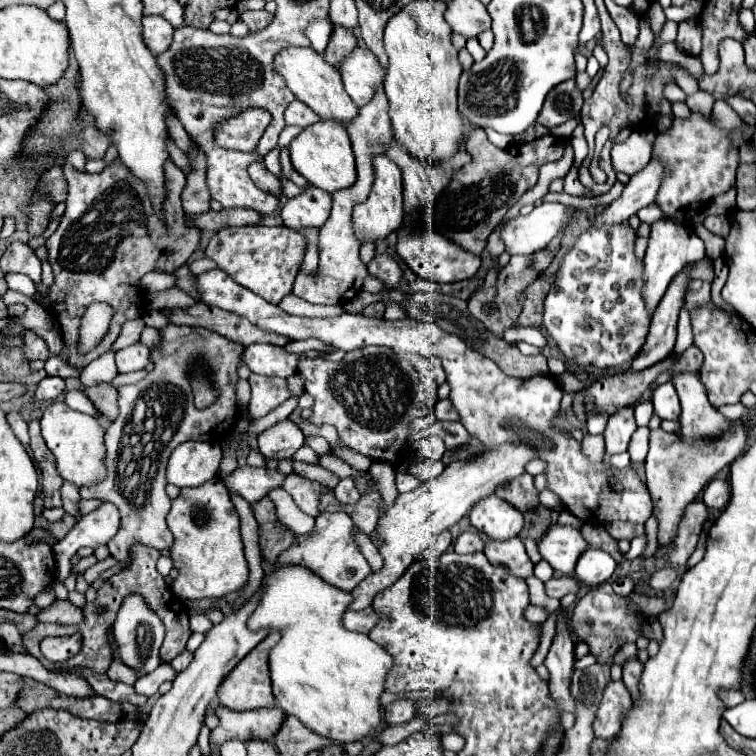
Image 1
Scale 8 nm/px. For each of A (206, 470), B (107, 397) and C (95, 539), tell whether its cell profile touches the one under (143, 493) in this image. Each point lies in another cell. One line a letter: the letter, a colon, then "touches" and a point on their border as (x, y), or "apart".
A: touches (170, 456)
B: touches (118, 407)
C: touches (119, 518)

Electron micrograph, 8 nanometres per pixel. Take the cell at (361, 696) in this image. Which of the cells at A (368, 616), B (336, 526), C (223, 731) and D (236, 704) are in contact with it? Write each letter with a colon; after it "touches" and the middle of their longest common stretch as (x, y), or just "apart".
A: touches (349, 629)
B: touches (316, 575)
C: touches (281, 709)
D: touches (269, 668)

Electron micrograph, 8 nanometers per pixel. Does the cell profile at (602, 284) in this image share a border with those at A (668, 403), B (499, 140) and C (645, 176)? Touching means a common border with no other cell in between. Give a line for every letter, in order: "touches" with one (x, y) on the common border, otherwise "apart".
A: apart
B: apart
C: touches (609, 224)

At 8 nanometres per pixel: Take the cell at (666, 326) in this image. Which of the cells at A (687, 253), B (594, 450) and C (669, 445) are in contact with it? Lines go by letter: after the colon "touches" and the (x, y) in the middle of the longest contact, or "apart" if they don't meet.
A: touches (668, 285)
B: apart
C: apart

